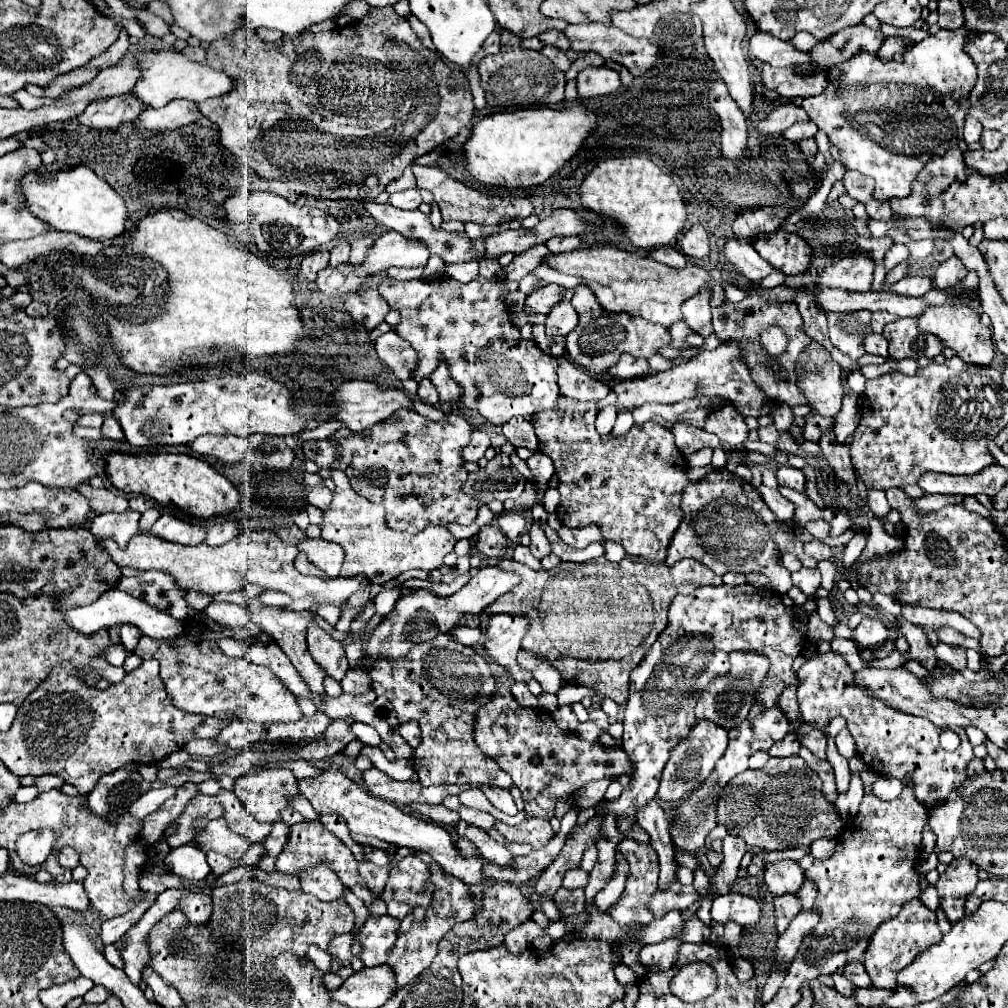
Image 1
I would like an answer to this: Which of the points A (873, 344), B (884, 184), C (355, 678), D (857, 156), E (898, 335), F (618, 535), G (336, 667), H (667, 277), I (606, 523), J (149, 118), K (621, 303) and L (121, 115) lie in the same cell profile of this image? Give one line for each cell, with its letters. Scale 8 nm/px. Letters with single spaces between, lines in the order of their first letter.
A
B D
C
E
F I
G
H K
J
L

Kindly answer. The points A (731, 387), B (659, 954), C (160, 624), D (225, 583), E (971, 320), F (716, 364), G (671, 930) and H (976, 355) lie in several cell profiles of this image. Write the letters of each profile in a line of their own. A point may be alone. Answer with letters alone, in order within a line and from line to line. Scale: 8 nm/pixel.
A F
B
C
D
E H
G

